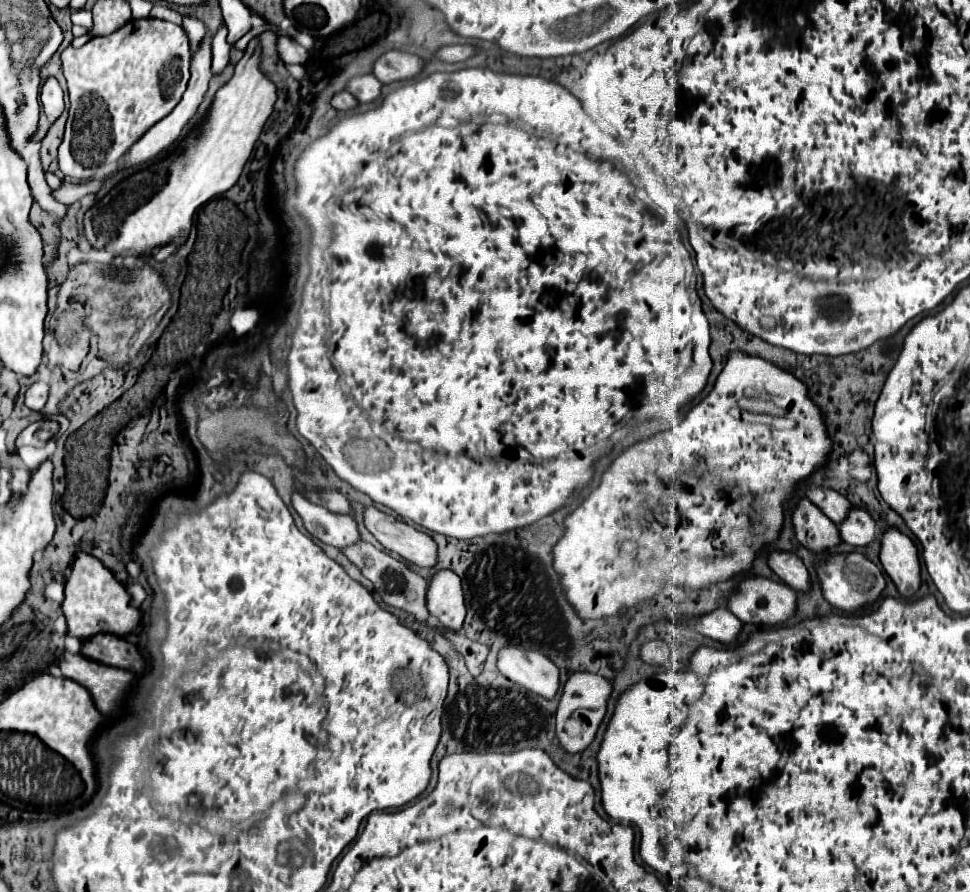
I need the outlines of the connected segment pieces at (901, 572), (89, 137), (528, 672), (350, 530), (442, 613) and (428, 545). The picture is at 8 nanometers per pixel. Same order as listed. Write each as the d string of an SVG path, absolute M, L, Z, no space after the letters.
M885 527L881 533L879 561L891 581L897 585L899 593L911 597L919 585L919 555L913 541L901 533L897 527Z
M131 19L129 23L125 23L121 29L103 35L103 37L91 37L83 47L75 49L75 47L67 47L61 53L61 65L63 65L63 75L67 79L67 89L69 89L69 119L67 119L67 127L65 127L65 139L59 147L59 169L75 179L91 179L95 173L107 173L113 163L117 165L117 161L123 157L123 153L145 133L149 131L157 121L161 121L165 115L169 115L173 111L173 107L181 101L181 95L187 87L189 81L189 65L191 65L191 49L189 49L189 37L183 29L183 25L175 25L169 21L161 21L161 19Z
M509 645L497 655L497 669L513 683L541 695L555 697L559 689L559 669L535 649L519 649Z
M293 491L293 509L303 519L303 525L309 531L309 535L327 545L343 549L359 541L357 525L349 515L329 513L329 509L321 505L313 505L299 491Z
M437 569L427 583L427 609L429 613L451 631L461 631L465 621L465 603L461 579L449 569Z
M375 507L363 509L363 523L367 531L389 551L401 555L403 559L419 565L419 567L435 567L437 563L437 545L435 541L407 525L405 521L399 521L395 517L389 517Z

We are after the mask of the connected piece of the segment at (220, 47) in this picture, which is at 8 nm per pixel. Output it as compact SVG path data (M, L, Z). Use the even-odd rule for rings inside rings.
M221 23L215 37L213 37L213 73L221 73L225 65L229 63L229 49L231 45L227 43L227 27Z

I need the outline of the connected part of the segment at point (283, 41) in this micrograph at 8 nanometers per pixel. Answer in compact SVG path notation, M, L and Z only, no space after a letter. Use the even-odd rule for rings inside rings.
M287 35L277 37L277 53L285 63L303 65L309 59L309 51L305 47L301 47L297 41L293 41L291 37L287 37Z

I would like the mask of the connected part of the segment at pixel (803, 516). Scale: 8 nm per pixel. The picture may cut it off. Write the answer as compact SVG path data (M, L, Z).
M805 497L795 503L791 513L791 525L797 541L815 553L835 547L841 541L837 525L829 521L829 517L825 517L825 513L821 513L821 509L817 509Z

